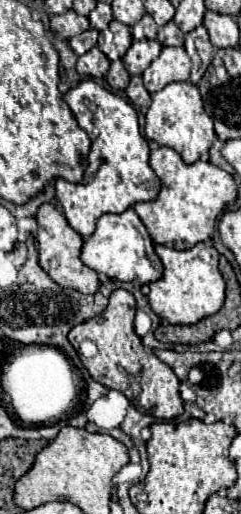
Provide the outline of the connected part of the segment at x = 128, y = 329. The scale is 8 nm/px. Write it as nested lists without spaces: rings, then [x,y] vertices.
[[[117,289],[111,293],[107,311],[81,325],[75,325],[69,331],[69,341],[75,349],[79,349],[79,345],[85,339],[97,345],[97,355],[93,359],[83,359],[83,365],[97,383],[117,391],[119,385],[127,385],[125,395],[141,413],[149,413],[159,421],[171,421],[183,413],[183,399],[179,395],[181,381],[177,379],[171,367],[167,367],[161,359],[155,357],[151,349],[147,349],[141,343],[141,337],[135,333],[133,325],[135,311],[137,311],[135,297],[125,289]]]

